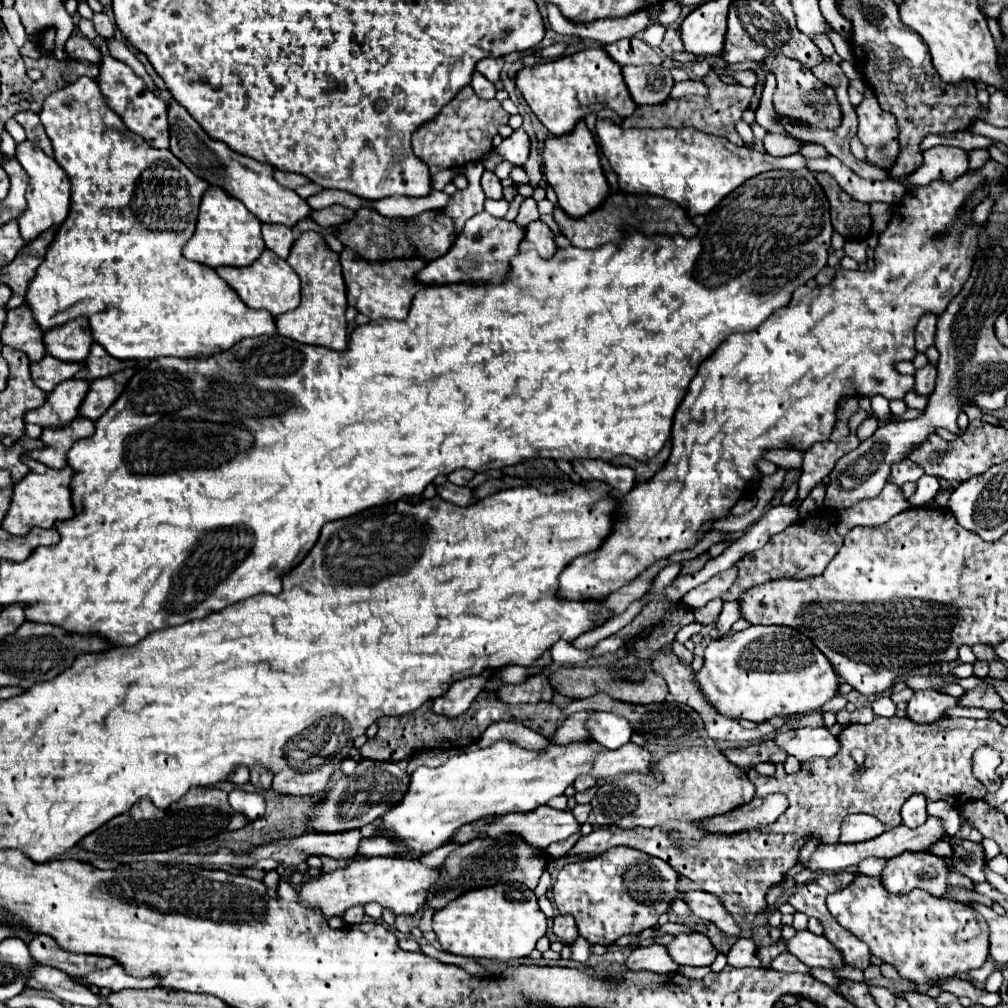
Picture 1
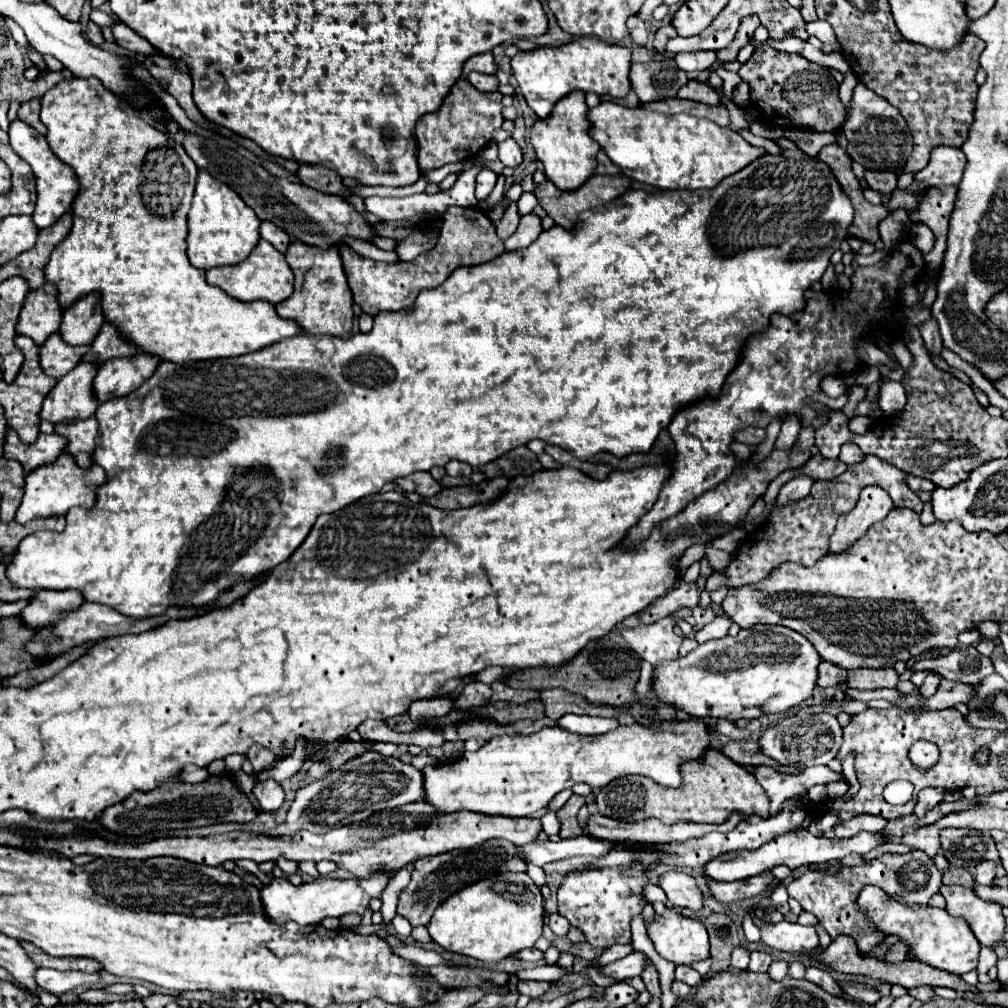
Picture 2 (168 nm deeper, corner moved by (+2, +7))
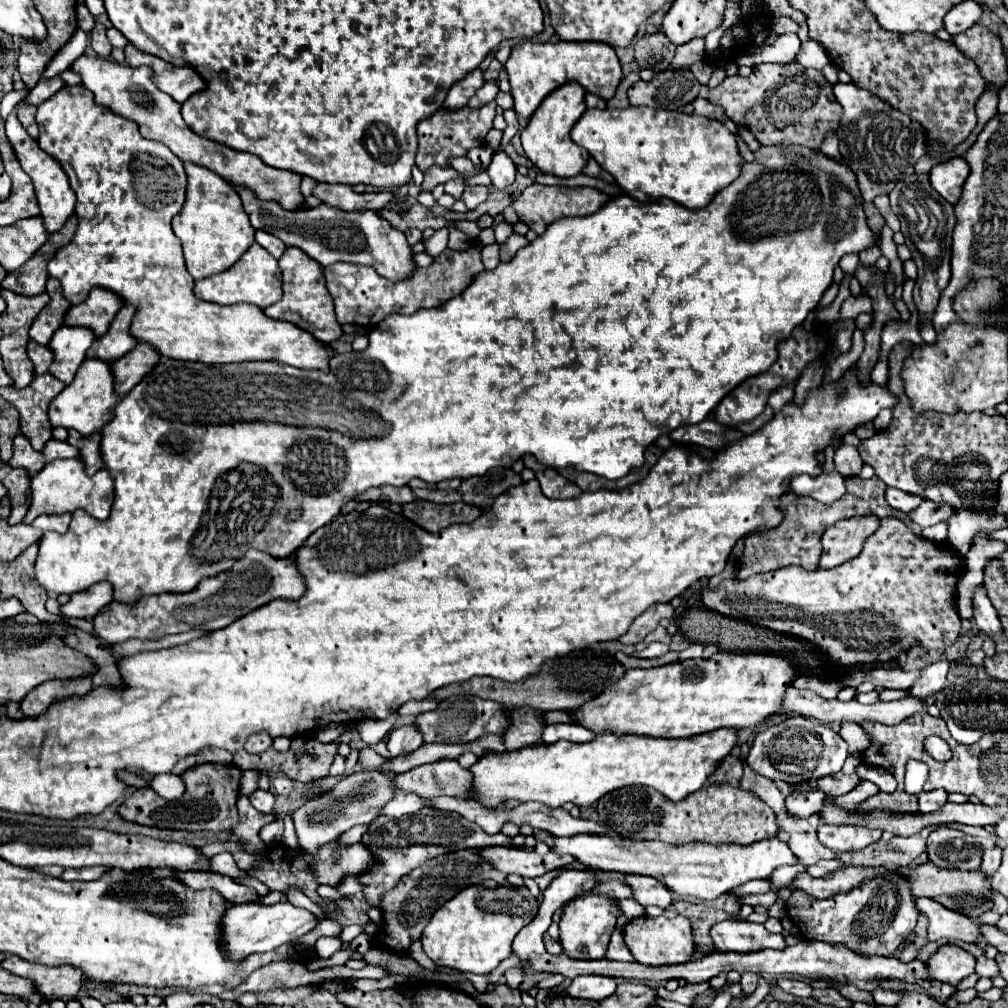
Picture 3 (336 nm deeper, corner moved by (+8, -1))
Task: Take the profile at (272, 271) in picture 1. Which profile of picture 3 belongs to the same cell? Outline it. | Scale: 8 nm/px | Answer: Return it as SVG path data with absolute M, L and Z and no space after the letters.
M253 242L253 246L239 258L239 262L235 262L235 266L231 266L229 270L225 270L221 274L197 280L193 294L199 300L207 300L207 302L215 302L215 304L249 302L259 308L267 308L281 298L281 272L279 272L277 260L271 258L271 254L267 254L267 250L263 250L263 246Z

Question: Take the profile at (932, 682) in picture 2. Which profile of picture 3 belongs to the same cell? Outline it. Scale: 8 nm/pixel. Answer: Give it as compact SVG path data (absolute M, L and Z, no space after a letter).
M939 660L939 662L925 666L921 670L921 676L913 682L909 694L917 698L927 698L931 694L937 694L945 684L947 670L949 670L949 660Z

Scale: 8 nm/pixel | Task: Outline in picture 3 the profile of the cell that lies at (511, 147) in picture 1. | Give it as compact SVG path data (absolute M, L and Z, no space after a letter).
M497 152L485 172L489 174L489 178L493 182L493 188L497 188L497 190L505 190L507 186L511 186L515 182L515 174L517 174L513 160L505 152Z

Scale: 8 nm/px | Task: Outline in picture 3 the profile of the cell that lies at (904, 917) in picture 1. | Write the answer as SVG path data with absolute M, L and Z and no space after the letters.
M945 944L933 954L927 966L935 980L957 986L963 978L975 972L975 956L955 944Z

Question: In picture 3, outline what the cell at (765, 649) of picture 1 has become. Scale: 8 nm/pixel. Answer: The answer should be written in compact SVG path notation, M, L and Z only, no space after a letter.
M717 652L709 660L695 658L649 670L627 670L619 682L607 686L599 696L585 702L577 710L569 710L569 718L575 724L585 726L587 730L593 730L597 734L611 732L617 738L627 734L651 738L691 738L719 728L755 728L779 710L785 690L795 680L795 676L797 668L787 656L781 654Z

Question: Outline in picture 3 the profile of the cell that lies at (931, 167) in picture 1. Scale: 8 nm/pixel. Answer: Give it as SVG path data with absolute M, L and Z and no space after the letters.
M953 158L949 162L937 164L931 170L931 186L947 200L947 202L955 202L961 198L961 190L963 190L963 182L969 176L969 164L965 162L965 158Z

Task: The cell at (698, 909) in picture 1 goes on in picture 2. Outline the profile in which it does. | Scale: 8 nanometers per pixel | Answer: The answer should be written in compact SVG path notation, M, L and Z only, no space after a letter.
M673 870L661 876L659 886L665 890L671 904L689 912L699 912L703 908L703 892L697 888L693 876Z

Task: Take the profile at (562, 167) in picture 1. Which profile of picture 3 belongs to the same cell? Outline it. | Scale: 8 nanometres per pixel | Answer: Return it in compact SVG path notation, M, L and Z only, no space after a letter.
M567 82L567 84L559 86L559 90L553 90L551 96L547 96L541 102L539 110L535 110L535 114L529 118L529 124L521 132L521 142L523 142L523 150L525 150L527 158L541 172L569 178L569 176L577 176L583 170L589 154L571 140L569 132L585 110L587 110L587 106L585 106L583 88L577 86L577 82Z

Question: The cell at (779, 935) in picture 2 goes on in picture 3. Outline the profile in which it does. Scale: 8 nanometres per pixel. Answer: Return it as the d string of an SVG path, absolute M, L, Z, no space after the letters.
M725 920L711 928L711 938L721 952L757 952L757 950L783 950L785 938L781 934L767 932L763 924L747 920Z

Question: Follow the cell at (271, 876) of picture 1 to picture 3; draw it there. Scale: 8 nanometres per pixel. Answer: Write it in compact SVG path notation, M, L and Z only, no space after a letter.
M257 902L237 904L227 910L227 914L223 914L223 954L227 954L227 958L231 958L233 962L241 962L253 952L267 952L275 950L281 944L289 944L295 938L313 930L315 926L317 918L311 912L297 908L289 902L273 906L263 906Z

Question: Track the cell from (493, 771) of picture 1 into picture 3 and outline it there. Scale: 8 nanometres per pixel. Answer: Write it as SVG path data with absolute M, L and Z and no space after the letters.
M721 728L683 740L643 736L615 738L613 734L599 734L585 744L559 740L555 744L527 746L523 750L483 756L471 768L473 796L487 808L499 808L507 800L541 802L551 808L571 802L587 808L611 790L639 784L653 786L669 800L681 800L705 784L735 744L737 730Z

